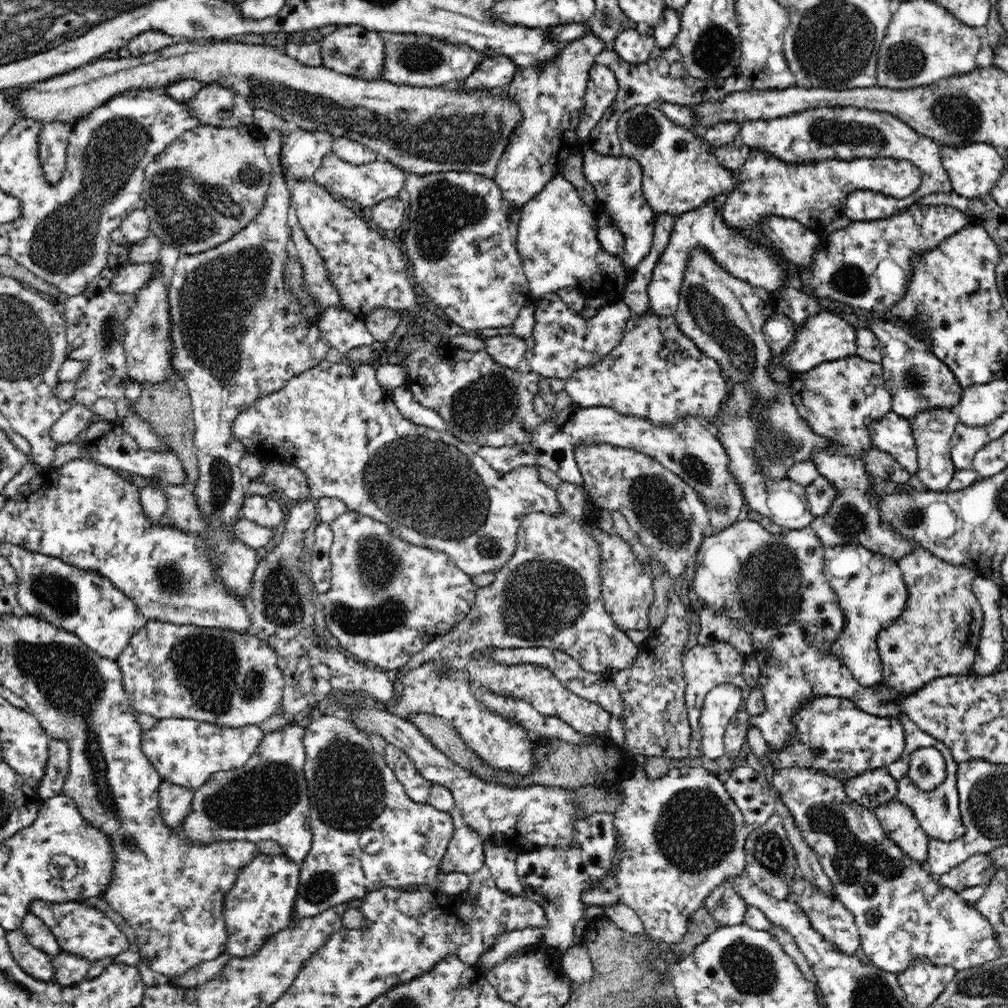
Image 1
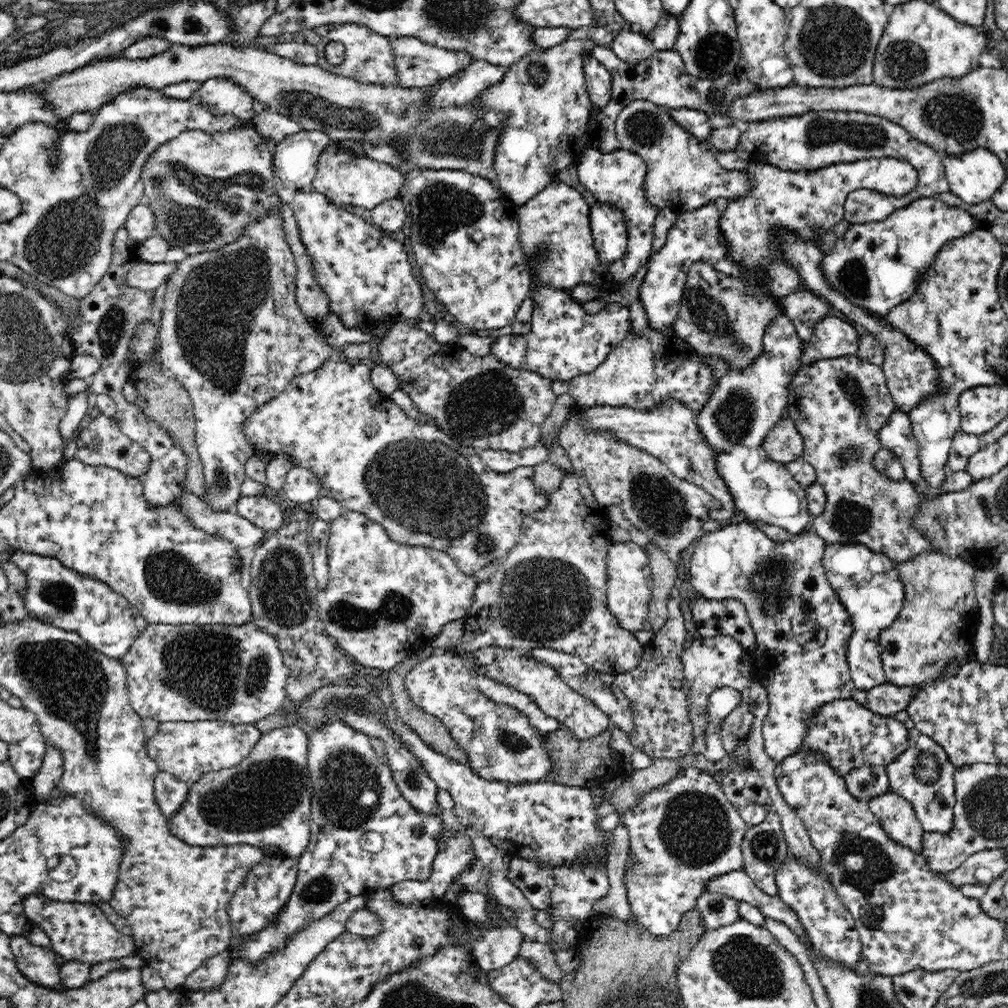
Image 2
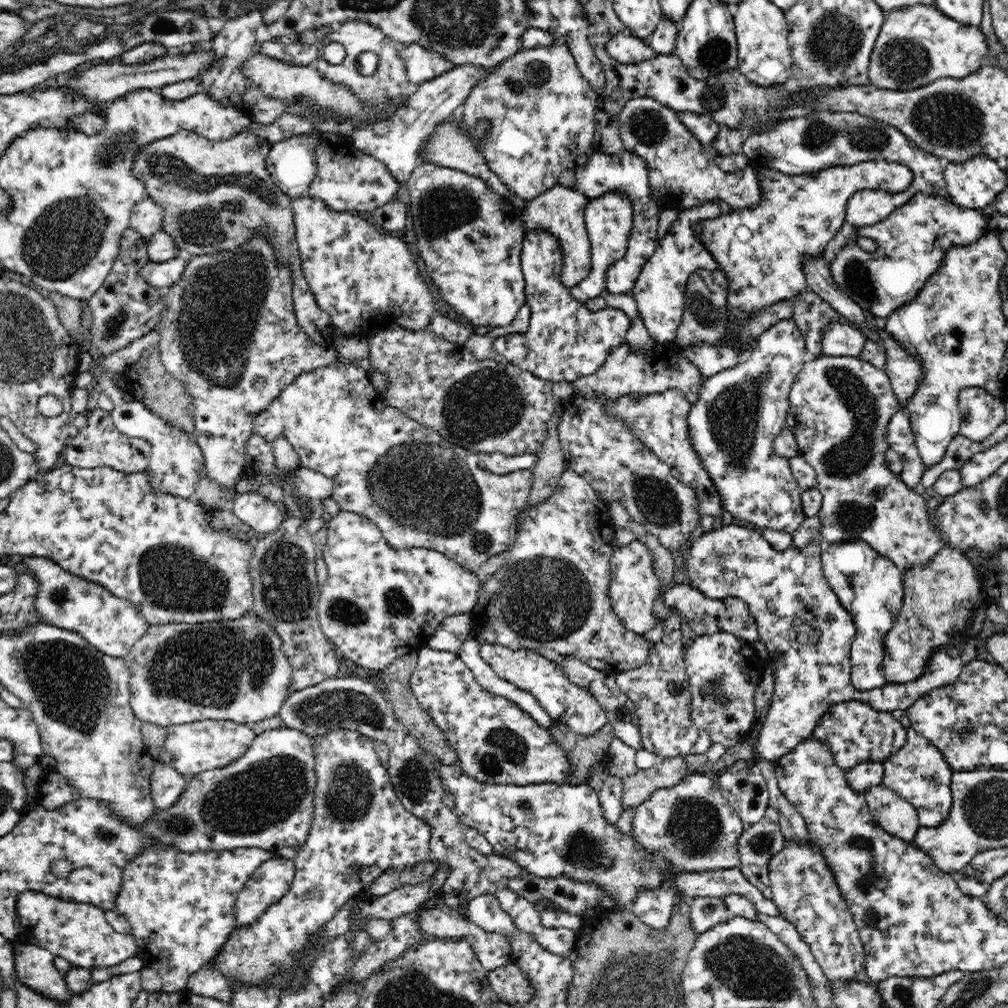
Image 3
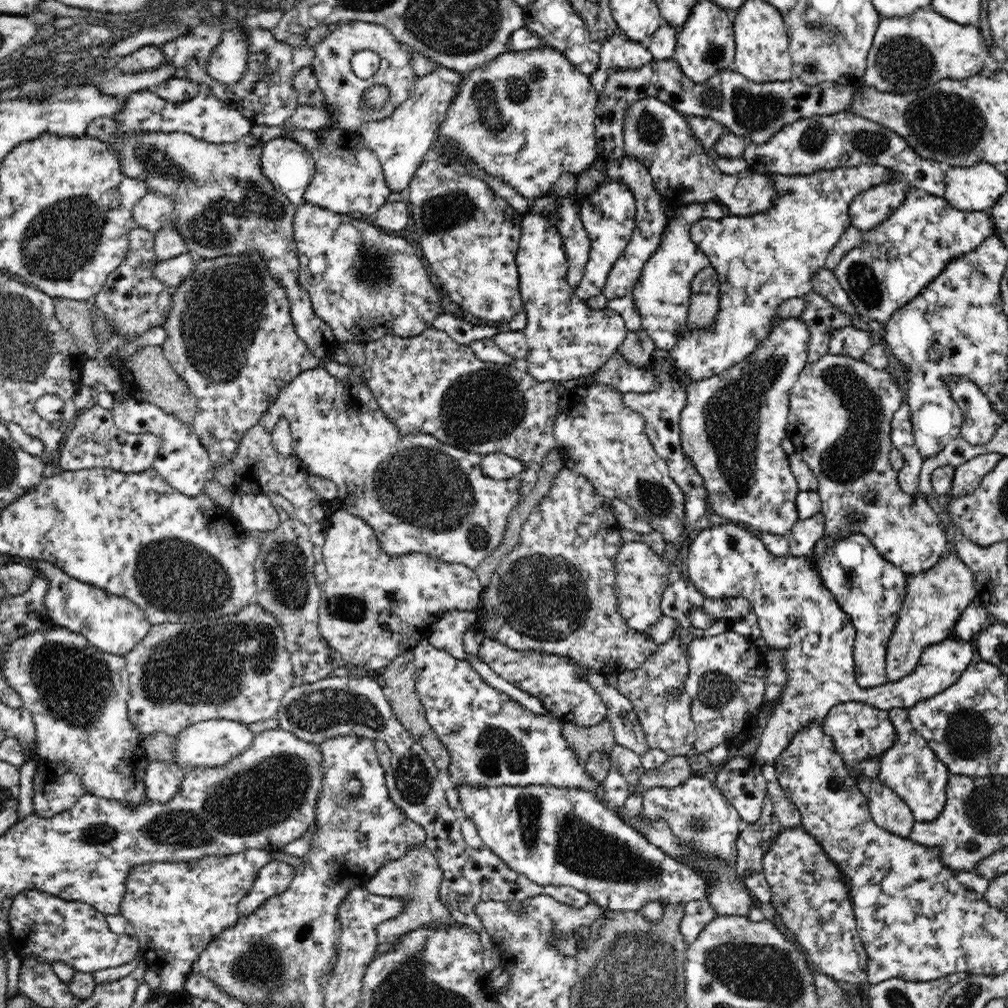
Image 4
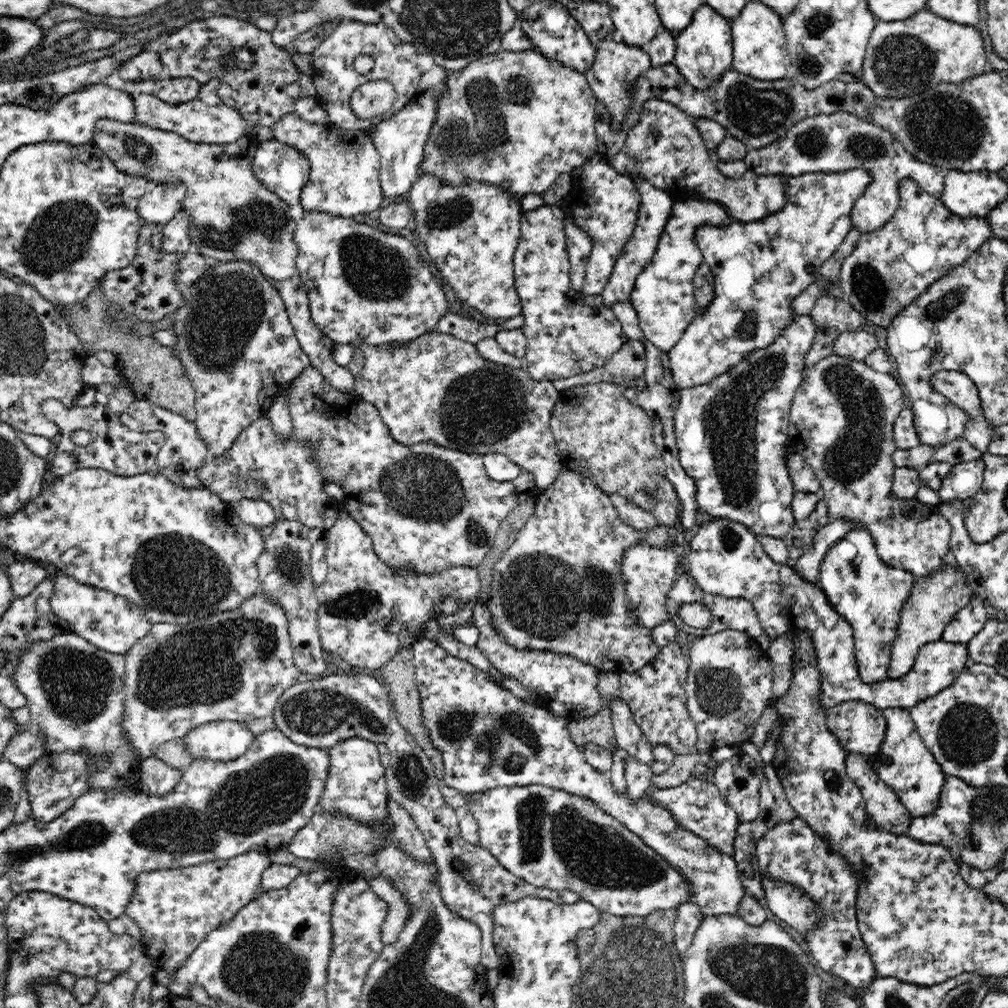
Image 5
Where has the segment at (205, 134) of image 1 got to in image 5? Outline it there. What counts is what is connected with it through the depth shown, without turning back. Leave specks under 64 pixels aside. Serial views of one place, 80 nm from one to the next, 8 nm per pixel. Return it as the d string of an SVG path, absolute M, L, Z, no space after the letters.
M100 119L92 142L112 159L118 171L142 176L151 185L182 181L187 189L183 208L192 215L189 235L192 245L200 248L199 254L216 263L242 261L260 269L284 301L294 334L310 359L308 366L320 371L342 395L354 395L355 378L347 367L332 360L335 342L316 327L310 316L307 291L296 266L299 251L293 239L296 221L290 216L290 205L261 186L253 174L252 160L260 144L255 136L245 135L222 145L196 144L142 124Z

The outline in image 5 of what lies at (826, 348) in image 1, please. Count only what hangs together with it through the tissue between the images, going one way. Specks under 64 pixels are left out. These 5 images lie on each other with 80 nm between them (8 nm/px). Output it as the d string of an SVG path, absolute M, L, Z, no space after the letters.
M859 330L843 332L834 341L834 350L838 356L850 357L852 360L864 362L865 358L878 348L874 334Z

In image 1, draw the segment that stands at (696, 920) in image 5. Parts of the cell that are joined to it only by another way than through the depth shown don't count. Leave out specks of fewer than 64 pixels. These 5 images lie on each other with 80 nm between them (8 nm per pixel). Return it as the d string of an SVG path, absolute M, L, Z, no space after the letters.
M720 885L716 887L706 898L703 906L712 915L716 926L728 926L745 922L746 902L732 889Z

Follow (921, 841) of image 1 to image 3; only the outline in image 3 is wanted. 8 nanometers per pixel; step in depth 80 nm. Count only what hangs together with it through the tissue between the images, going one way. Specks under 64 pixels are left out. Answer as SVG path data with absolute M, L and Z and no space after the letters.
M880 784L866 788L862 795L878 825L892 836L914 843L916 830L921 824L916 809L907 800Z

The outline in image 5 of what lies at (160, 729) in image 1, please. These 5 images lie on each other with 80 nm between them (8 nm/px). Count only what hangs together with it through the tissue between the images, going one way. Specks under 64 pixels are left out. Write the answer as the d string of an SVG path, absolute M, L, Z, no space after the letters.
M222 720L204 724L183 739L195 758L228 762L246 754L255 736L246 723Z

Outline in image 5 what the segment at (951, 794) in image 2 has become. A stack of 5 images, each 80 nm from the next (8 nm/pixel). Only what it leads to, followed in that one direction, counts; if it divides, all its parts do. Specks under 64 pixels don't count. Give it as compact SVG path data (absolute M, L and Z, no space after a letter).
M883 709L883 715L887 725L885 736L878 752L872 756L872 767L881 780L894 790L913 818L932 814L938 808L940 790L947 774L944 774L940 763L936 762L924 744L922 734L916 729L909 709Z

